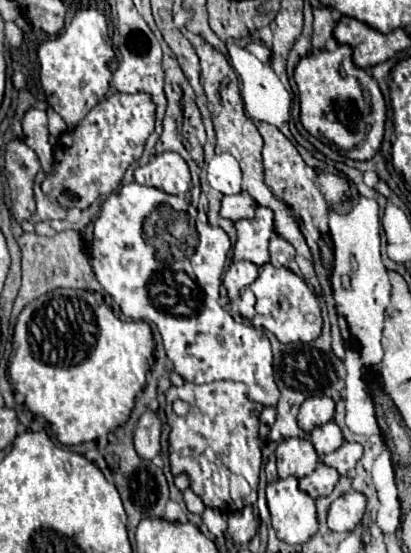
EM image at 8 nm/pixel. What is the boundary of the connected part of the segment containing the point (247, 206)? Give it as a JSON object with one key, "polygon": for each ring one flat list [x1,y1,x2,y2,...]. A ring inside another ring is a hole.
{"polygon":[[240,192,240,194,234,194,234,196,222,198,220,216,236,222,236,220,242,220,242,218,252,218,256,214,256,208,258,208,256,200,250,194]]}

